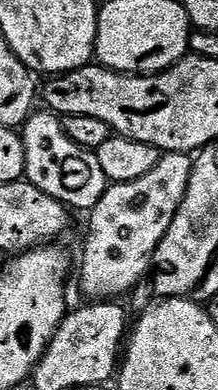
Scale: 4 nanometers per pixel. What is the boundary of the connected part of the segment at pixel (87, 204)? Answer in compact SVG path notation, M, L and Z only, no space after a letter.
M46 109L35 110L22 124L20 134L24 141L25 178L28 182L36 185L36 189L44 189L48 197L56 197L56 201L66 204L67 208L75 212L93 211L100 197L104 197L108 186L97 154L76 145L76 141L72 141L64 133L62 119Z

